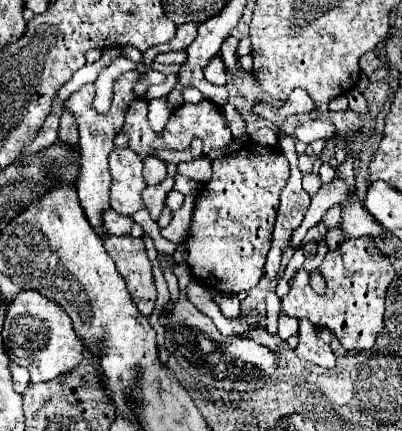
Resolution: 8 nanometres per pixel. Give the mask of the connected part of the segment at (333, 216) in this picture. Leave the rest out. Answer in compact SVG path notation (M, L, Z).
M335 203L327 213L325 213L325 217L323 217L323 223L325 223L325 227L341 227L341 205L339 203Z

